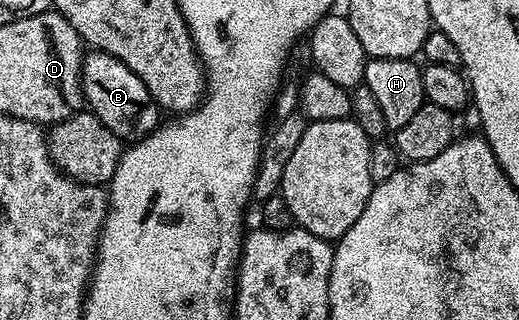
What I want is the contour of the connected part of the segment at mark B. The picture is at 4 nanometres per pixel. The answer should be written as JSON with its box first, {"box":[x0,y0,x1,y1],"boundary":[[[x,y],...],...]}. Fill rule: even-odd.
{"box":[82,50,160,142],"boundary":[[[97,50],[85,53],[82,61],[82,93],[89,111],[100,118],[100,122],[104,122],[104,126],[108,126],[108,130],[112,130],[112,134],[116,134],[123,142],[143,140],[160,126],[160,109],[152,94],[148,94],[148,86],[144,86],[144,82],[140,82],[140,78],[136,78],[136,74],[132,74],[132,70],[128,70],[128,66],[124,66],[124,62],[120,62],[112,54]]]}

